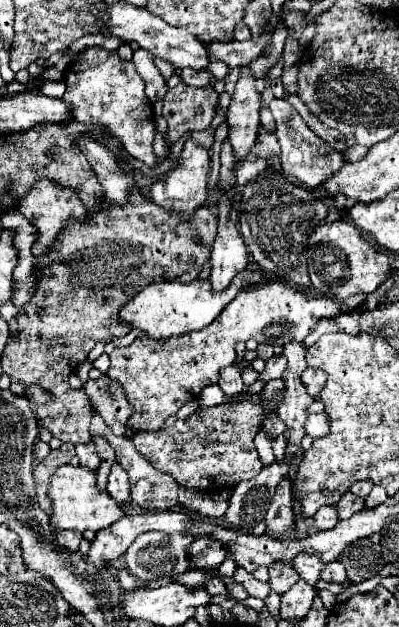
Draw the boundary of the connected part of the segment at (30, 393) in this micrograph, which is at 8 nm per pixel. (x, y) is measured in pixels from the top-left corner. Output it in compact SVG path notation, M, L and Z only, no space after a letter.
M32 385L32 387L28 387L26 389L26 393L24 393L30 401L34 401L34 403L48 403L48 401L52 401L52 395L48 393L48 391L44 391L42 387L38 387L38 385Z

